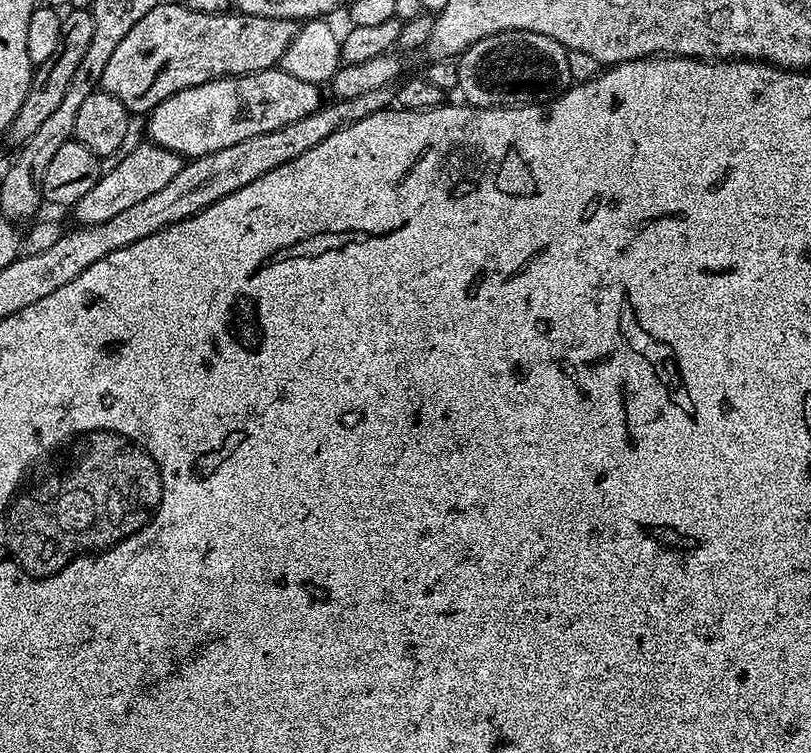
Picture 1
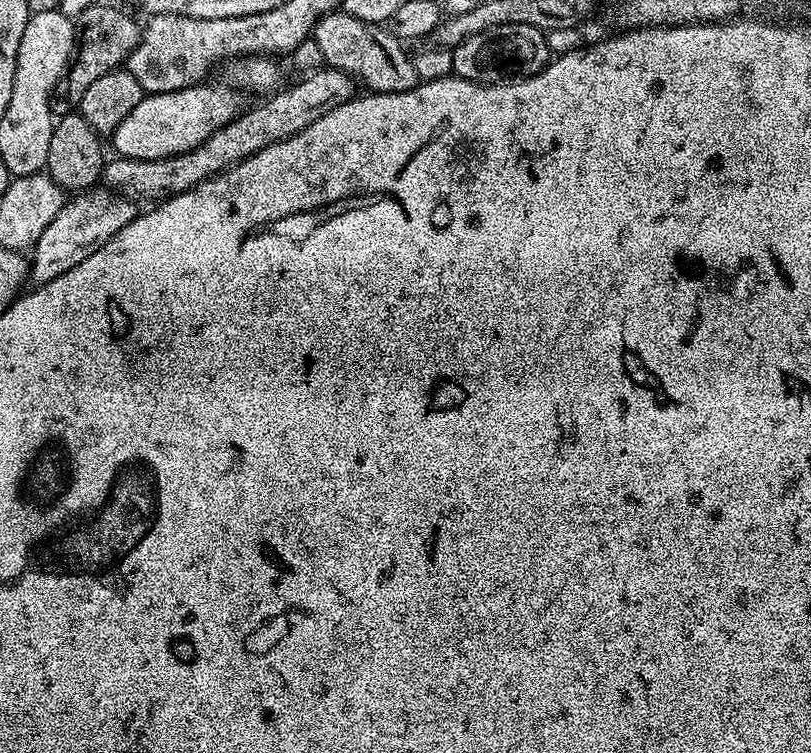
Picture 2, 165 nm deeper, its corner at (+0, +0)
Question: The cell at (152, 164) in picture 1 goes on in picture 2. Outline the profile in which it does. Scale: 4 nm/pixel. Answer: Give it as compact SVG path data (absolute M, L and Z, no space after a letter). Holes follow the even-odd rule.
M88 190L83 194L71 197L58 210L54 222L42 230L42 238L30 252L30 280L33 285L39 286L58 278L58 274L66 274L82 258L90 258L100 244L105 244L122 226L126 226L138 214L138 208L129 197L117 194L112 190ZM133 204L133 205L132 205Z

